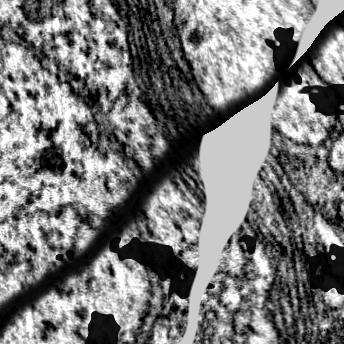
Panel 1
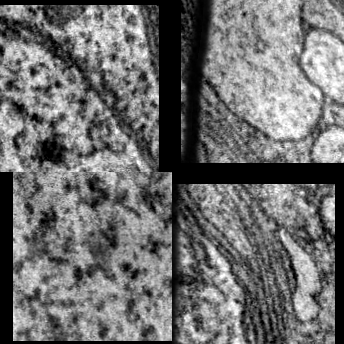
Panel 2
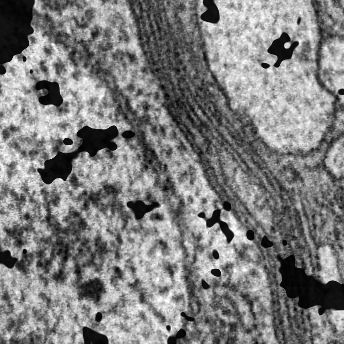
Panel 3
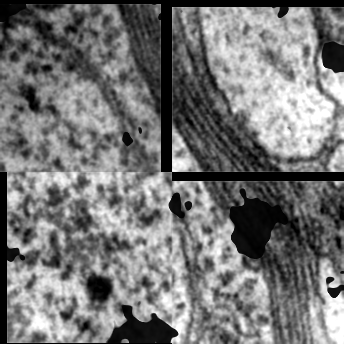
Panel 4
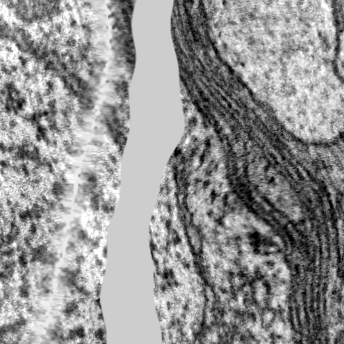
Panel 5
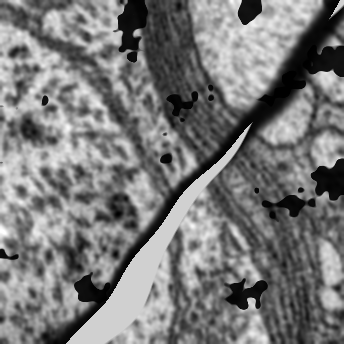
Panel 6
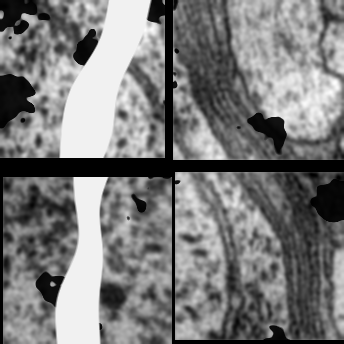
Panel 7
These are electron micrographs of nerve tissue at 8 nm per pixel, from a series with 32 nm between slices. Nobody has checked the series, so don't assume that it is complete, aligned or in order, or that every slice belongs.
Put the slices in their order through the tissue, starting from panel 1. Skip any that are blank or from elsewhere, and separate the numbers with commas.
1, 2, 6, 5, 3, 4, 7

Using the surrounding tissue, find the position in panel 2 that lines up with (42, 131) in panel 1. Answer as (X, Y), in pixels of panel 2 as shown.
(42, 123)

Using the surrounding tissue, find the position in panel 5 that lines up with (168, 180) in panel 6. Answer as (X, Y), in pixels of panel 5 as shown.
(183, 167)

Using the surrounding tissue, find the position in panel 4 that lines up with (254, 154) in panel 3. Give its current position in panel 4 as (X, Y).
(254, 160)

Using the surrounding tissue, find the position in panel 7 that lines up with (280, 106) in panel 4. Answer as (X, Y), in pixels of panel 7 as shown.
(290, 88)

